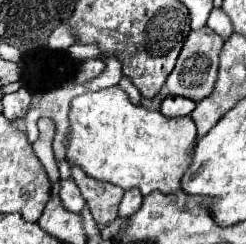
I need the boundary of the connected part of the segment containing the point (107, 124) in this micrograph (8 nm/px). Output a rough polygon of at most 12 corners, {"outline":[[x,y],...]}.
{"outline":[[75,97],[66,159],[122,189],[172,193],[192,163],[192,117]]}

